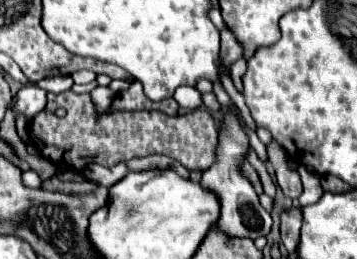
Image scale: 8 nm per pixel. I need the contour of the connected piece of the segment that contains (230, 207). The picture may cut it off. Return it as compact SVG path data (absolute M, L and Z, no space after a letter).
M229 109L223 117L223 125L219 127L219 143L217 143L217 155L215 163L203 171L201 183L205 189L211 189L217 193L221 201L221 217L217 221L217 227L223 229L229 237L251 237L257 239L261 235L267 235L271 231L271 215L261 207L259 195L253 189L253 183L241 173L243 163L247 161L249 153L249 137L233 109Z

